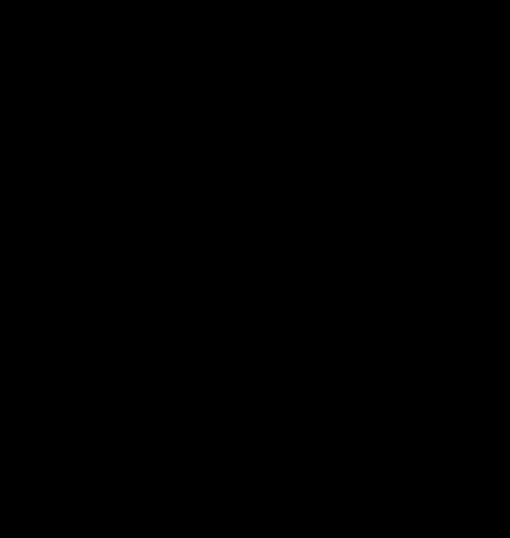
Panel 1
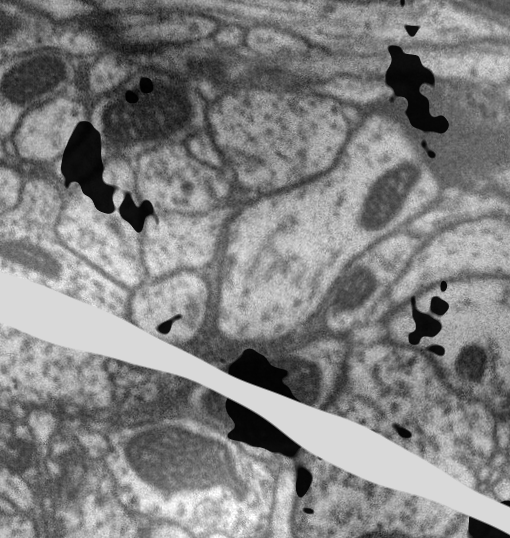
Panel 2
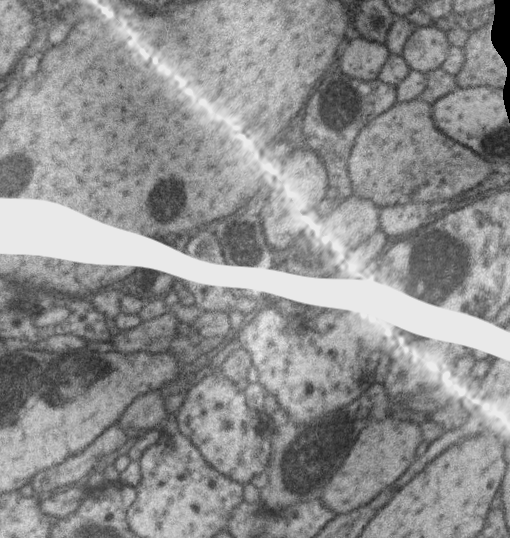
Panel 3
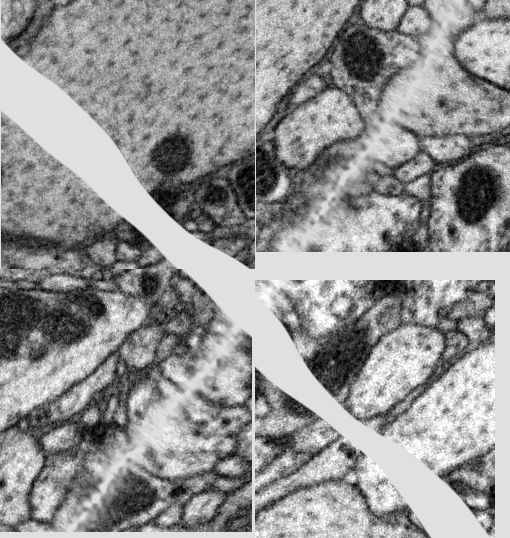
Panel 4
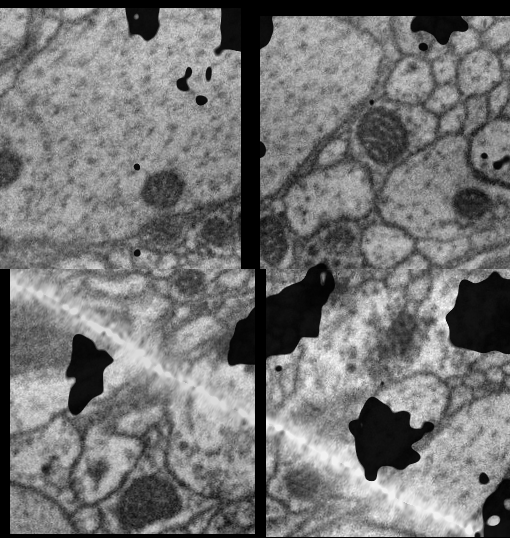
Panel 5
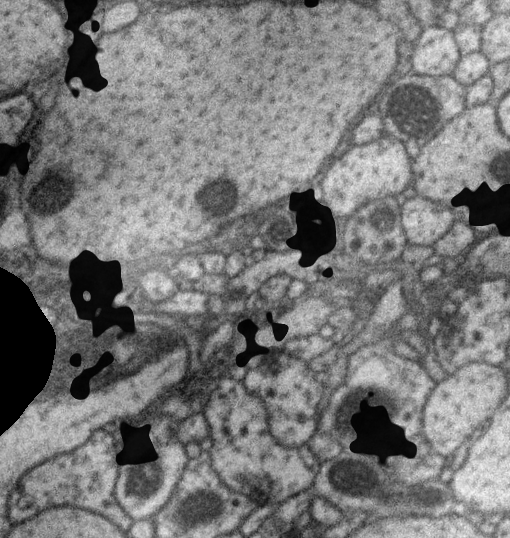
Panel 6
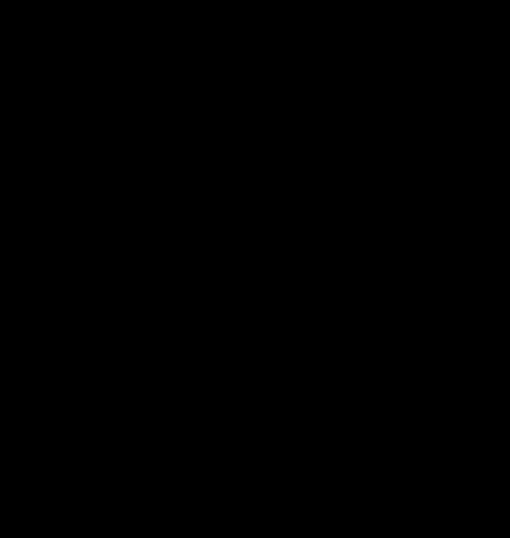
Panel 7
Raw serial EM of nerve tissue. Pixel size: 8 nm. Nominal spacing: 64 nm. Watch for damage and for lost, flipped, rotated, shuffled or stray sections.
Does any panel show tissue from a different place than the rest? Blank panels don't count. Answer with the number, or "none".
2

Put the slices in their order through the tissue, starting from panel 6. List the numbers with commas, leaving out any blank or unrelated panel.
6, 5, 4, 3

